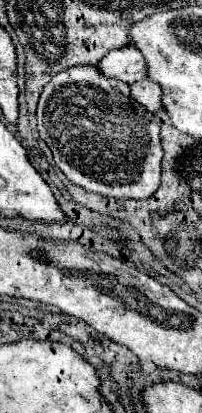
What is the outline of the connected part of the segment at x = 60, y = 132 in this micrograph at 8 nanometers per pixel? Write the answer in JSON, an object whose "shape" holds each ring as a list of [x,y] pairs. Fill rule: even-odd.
{"shape":[[[75,66],[59,72],[41,92],[37,106],[39,136],[53,152],[59,170],[77,186],[111,198],[143,200],[161,184],[163,148],[153,112],[161,110],[161,90],[143,78],[135,84],[103,78],[95,66]]]}

